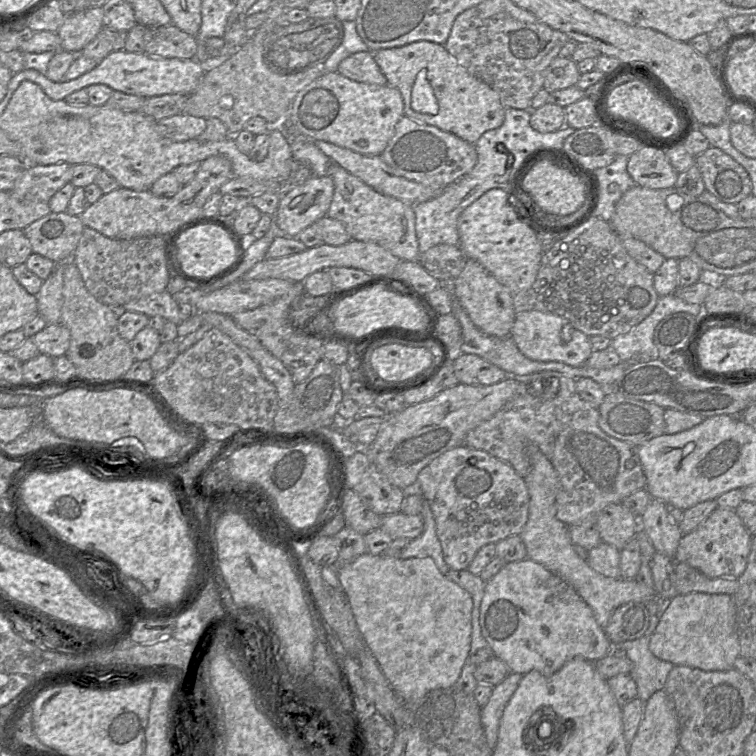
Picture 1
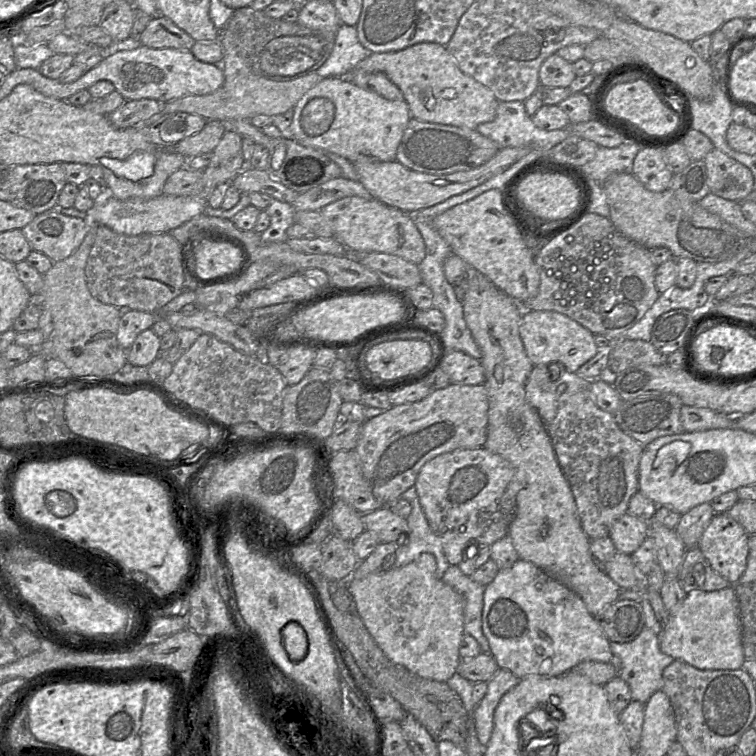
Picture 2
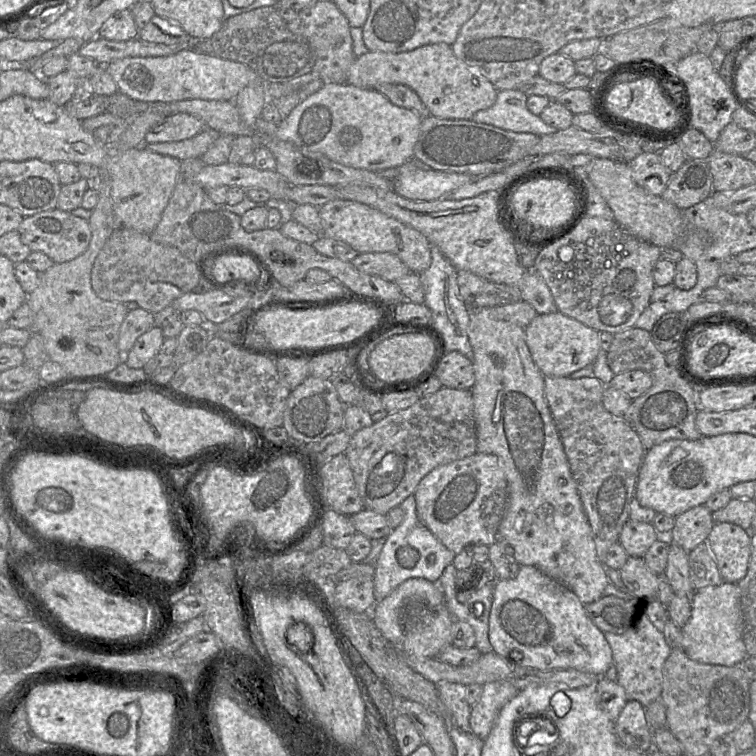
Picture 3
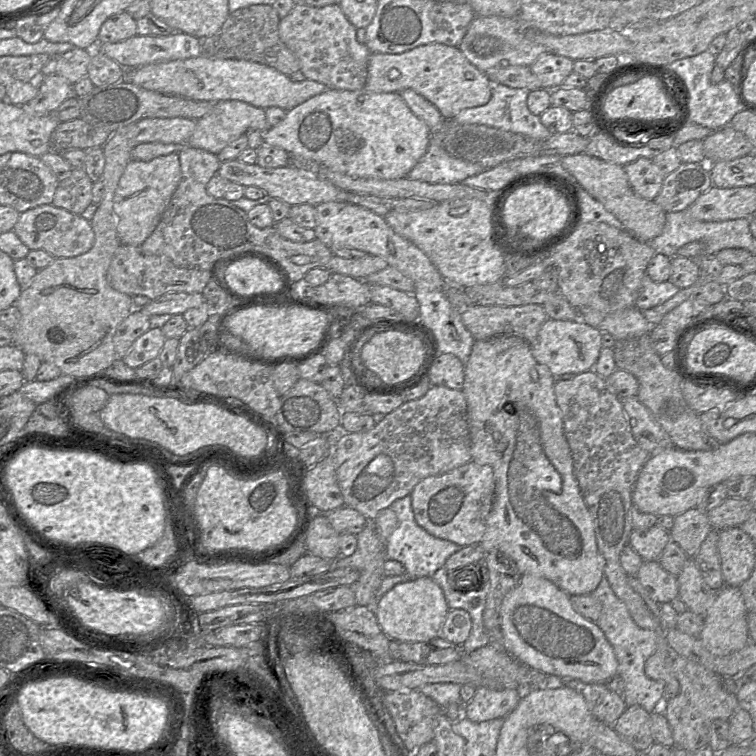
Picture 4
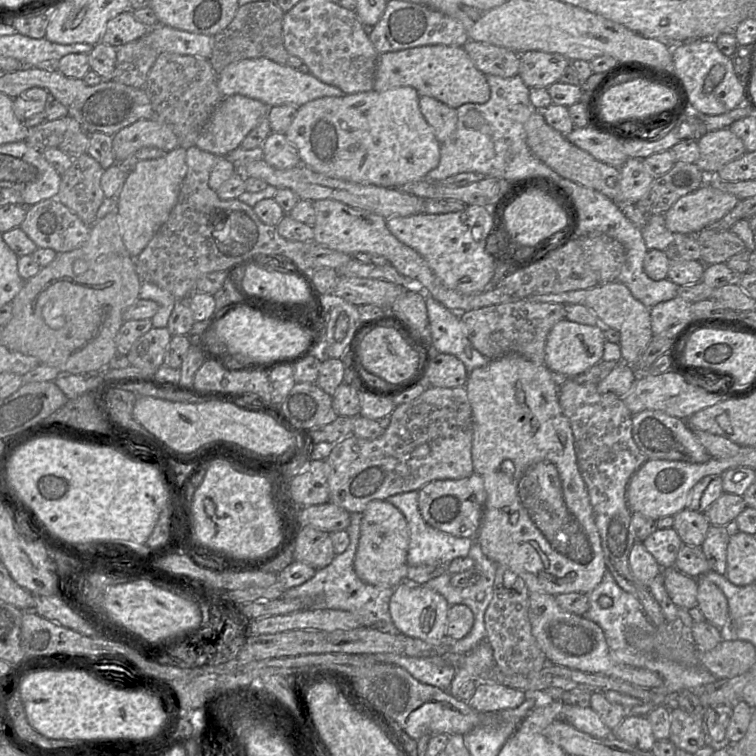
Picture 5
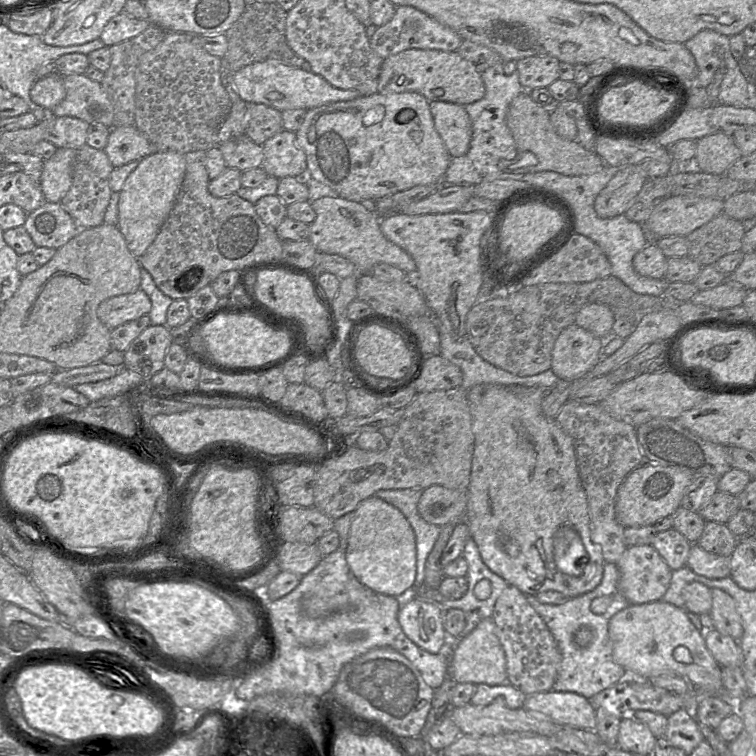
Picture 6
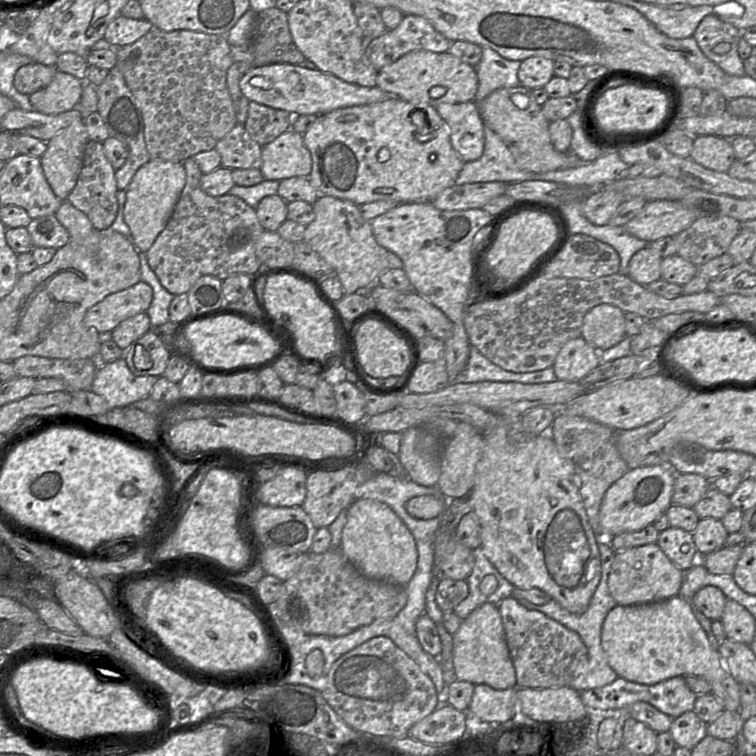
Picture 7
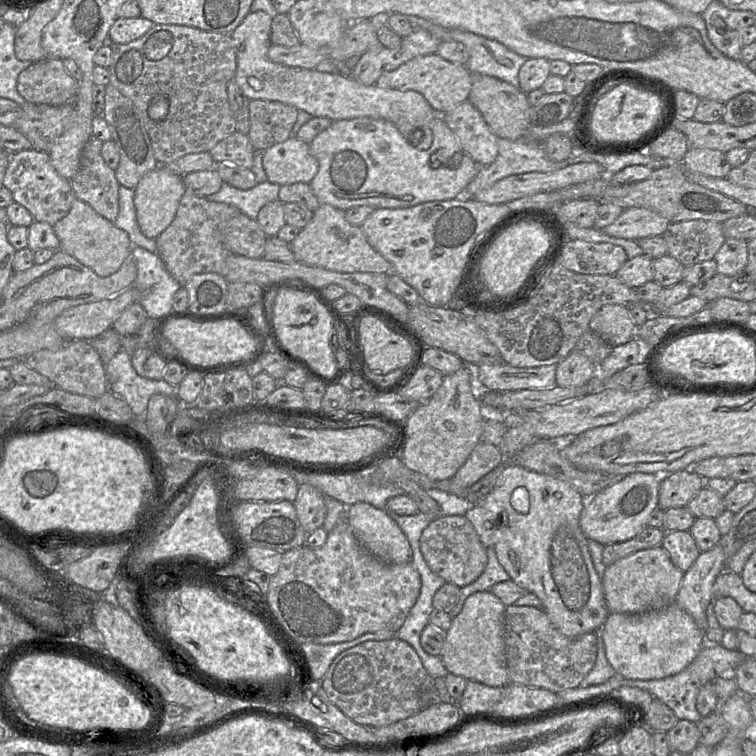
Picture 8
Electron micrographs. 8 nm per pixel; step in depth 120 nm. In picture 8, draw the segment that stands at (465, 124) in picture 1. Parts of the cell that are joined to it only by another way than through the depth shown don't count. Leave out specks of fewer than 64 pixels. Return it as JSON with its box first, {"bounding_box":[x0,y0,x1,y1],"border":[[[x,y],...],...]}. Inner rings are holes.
{"bounding_box":[375,53,472,115],"border":[[[434,53],[416,56],[397,69],[384,72],[375,85],[383,89],[416,91],[423,95],[438,114],[443,115],[468,100],[472,87],[472,73],[465,65],[454,64]]]}

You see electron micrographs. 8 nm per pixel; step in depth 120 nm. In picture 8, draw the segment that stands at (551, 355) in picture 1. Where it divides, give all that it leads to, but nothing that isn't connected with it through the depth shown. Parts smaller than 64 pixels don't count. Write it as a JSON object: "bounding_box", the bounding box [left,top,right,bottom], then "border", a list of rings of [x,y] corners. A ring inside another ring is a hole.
{"bounding_box":[556,350,596,387],"border":[[[573,350],[556,364],[556,385],[575,387],[596,376],[596,365],[582,352]]]}

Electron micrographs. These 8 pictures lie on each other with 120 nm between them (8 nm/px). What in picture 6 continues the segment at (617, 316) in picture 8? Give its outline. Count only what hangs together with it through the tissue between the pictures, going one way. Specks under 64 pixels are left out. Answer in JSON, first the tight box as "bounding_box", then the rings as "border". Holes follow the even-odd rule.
{"bounding_box":[575,303,615,340],"border":[[[590,303],[583,306],[576,314],[575,324],[605,340],[612,336],[615,319],[613,310],[609,306]]]}

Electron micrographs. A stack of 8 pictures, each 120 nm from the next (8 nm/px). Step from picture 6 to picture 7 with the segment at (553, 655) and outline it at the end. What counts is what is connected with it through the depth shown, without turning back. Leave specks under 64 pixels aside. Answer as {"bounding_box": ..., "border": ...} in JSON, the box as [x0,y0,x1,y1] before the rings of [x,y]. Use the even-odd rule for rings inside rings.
{"bounding_box":[498,597,588,688],"border":[[[512,597],[498,604],[505,639],[518,688],[569,686],[588,664],[588,650],[580,636],[541,612],[528,610]]]}

